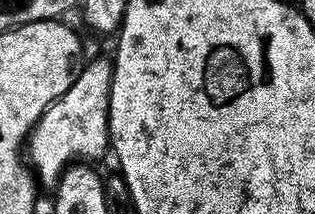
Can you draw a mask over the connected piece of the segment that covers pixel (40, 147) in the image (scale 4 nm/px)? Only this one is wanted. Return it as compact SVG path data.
M89 58L81 66L80 75L74 81L74 85L70 85L70 89L66 89L66 93L62 97L55 99L44 110L42 117L36 122L36 128L28 134L26 155L41 188L55 188L56 184L60 182L60 176L64 174L67 167L71 167L77 161L96 161L92 159L102 158L104 150L106 152L109 150L108 110L110 109L110 89L112 88L114 63L111 58L98 58Z

